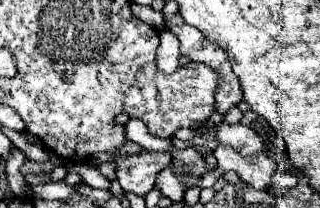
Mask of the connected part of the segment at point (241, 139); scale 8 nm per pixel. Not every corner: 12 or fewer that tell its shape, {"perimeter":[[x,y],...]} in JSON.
{"perimeter":[[245,124],[217,126],[219,142],[241,156],[265,148],[261,136]]}

